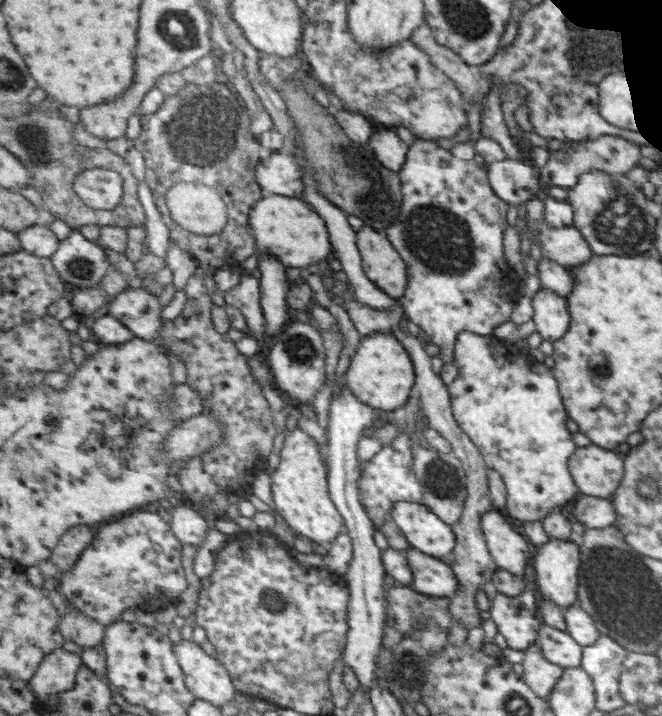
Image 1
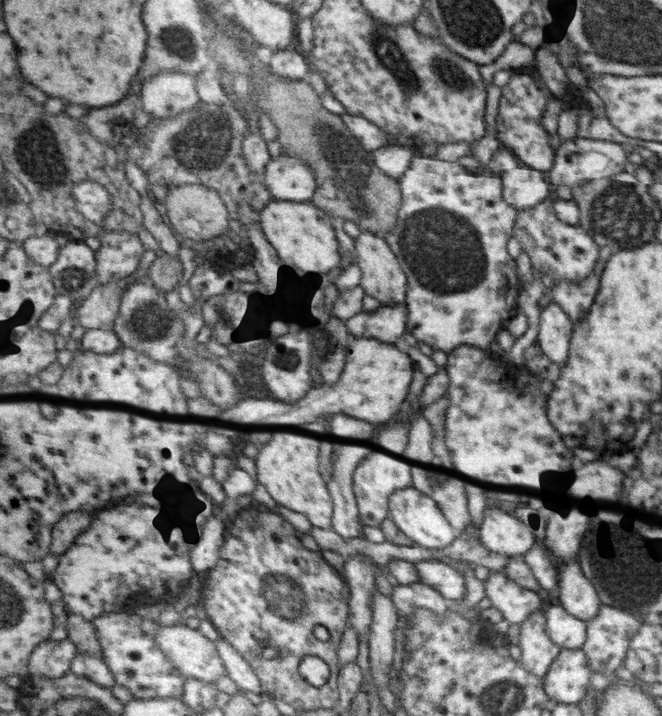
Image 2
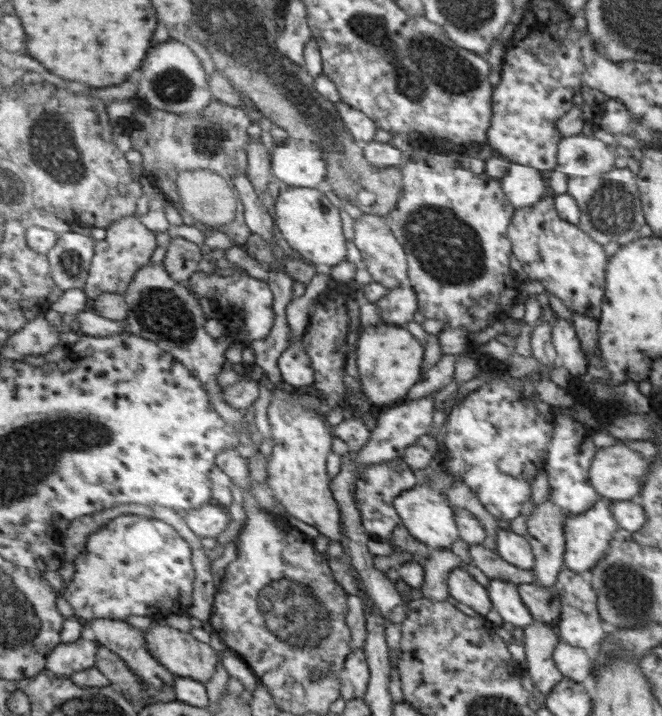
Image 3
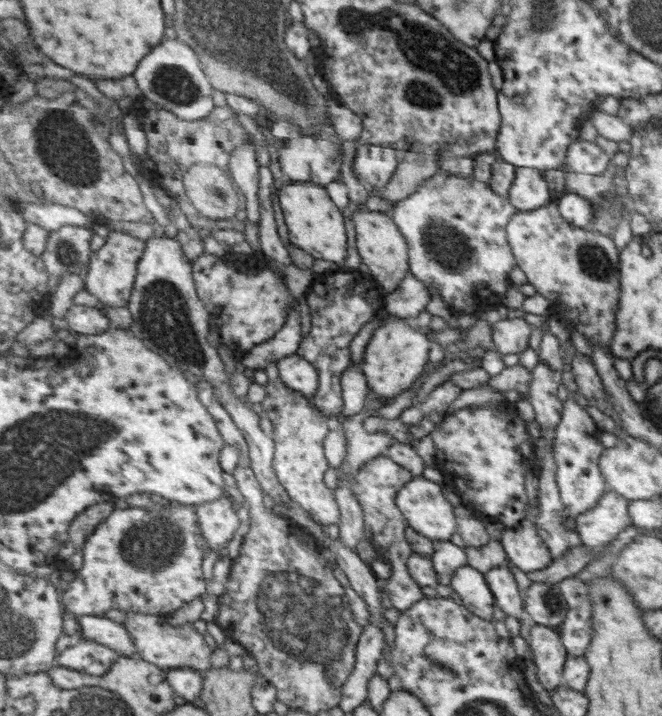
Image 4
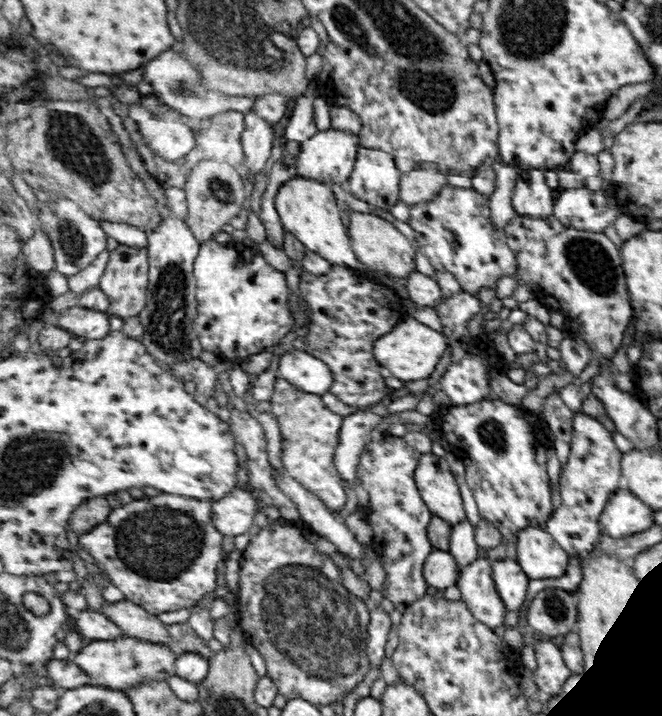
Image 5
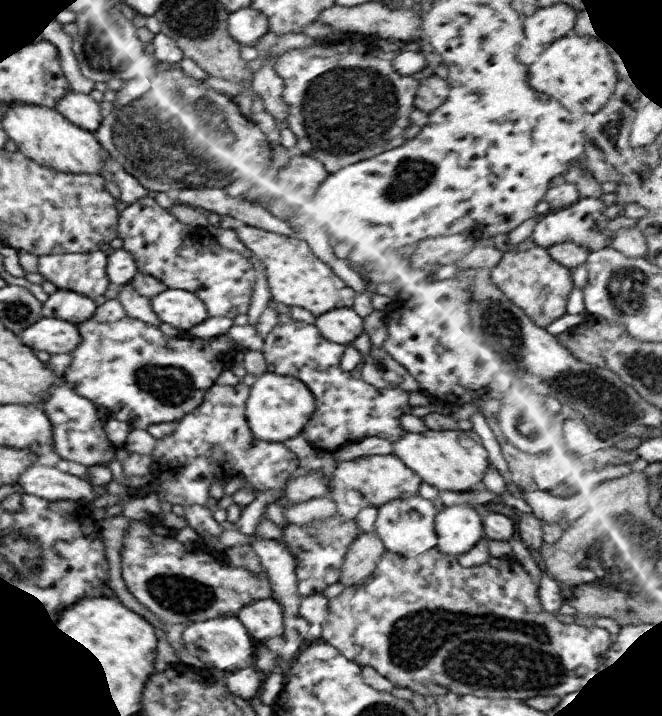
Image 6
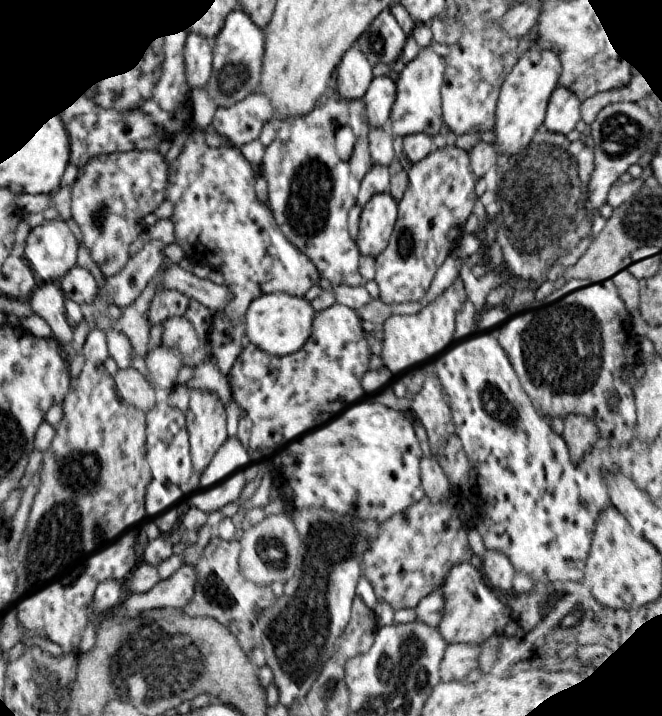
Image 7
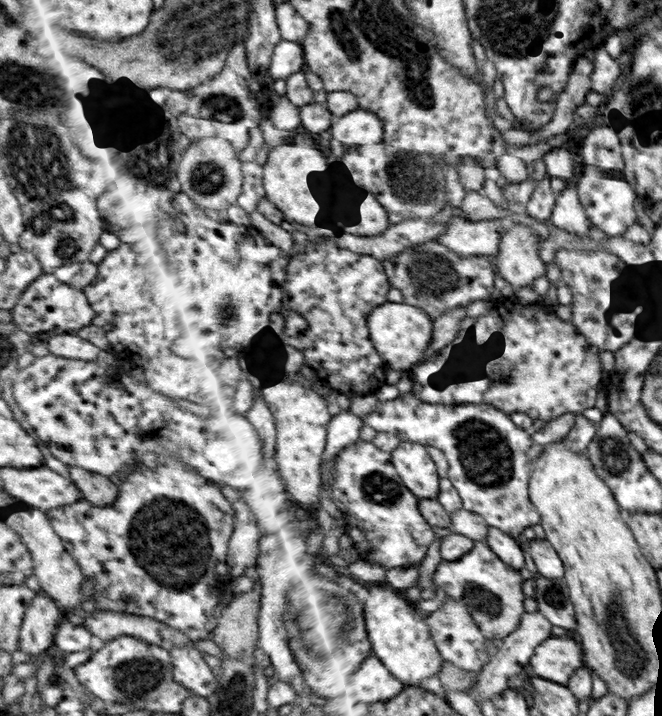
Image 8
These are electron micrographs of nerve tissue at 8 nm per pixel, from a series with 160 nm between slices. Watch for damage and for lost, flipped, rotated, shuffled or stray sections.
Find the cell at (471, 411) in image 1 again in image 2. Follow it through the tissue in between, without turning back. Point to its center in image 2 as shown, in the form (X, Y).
(512, 462)

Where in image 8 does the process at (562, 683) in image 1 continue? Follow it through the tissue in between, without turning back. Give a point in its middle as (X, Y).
(557, 702)

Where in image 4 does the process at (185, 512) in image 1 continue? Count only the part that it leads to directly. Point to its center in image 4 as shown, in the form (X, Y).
(219, 520)

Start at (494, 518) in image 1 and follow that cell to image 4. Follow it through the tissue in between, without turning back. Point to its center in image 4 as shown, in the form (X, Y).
(523, 545)

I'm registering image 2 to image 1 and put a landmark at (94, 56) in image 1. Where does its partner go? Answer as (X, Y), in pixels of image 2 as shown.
(91, 68)

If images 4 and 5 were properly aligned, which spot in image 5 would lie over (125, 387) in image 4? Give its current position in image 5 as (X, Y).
(127, 390)

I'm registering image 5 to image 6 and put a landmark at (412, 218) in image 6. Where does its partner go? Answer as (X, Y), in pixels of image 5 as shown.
(176, 414)

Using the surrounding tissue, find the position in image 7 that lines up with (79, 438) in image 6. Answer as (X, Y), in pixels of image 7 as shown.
(243, 116)

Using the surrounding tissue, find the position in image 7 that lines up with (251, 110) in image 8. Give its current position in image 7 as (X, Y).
(195, 567)

